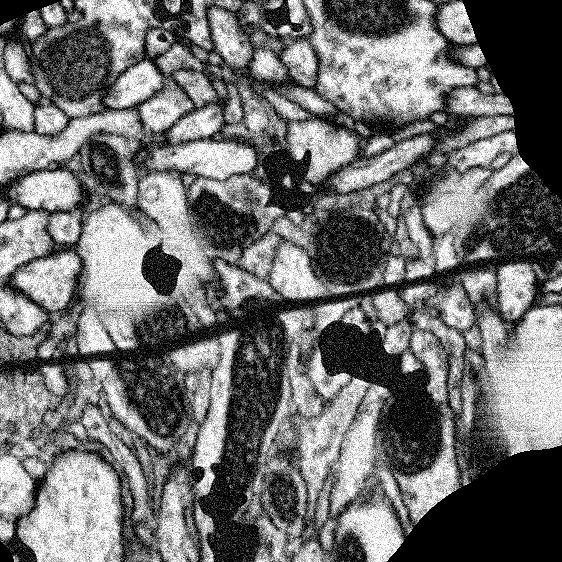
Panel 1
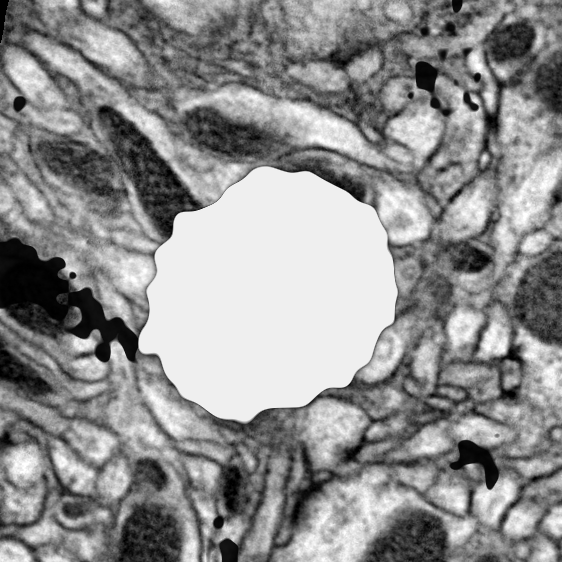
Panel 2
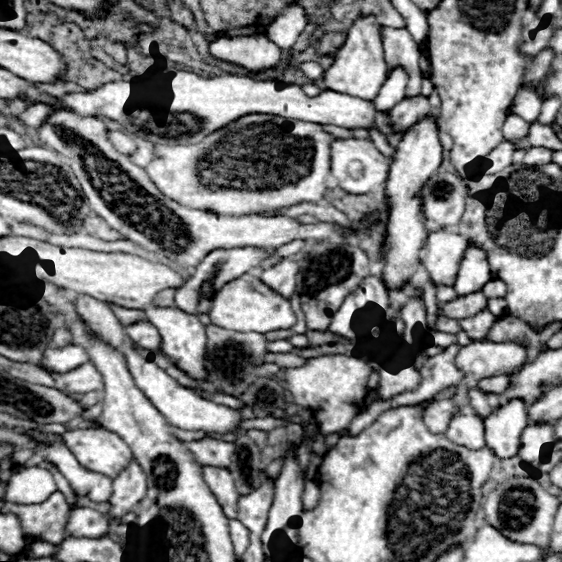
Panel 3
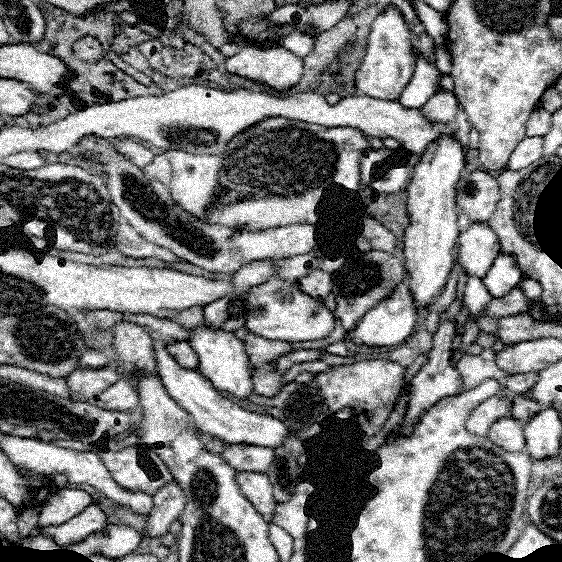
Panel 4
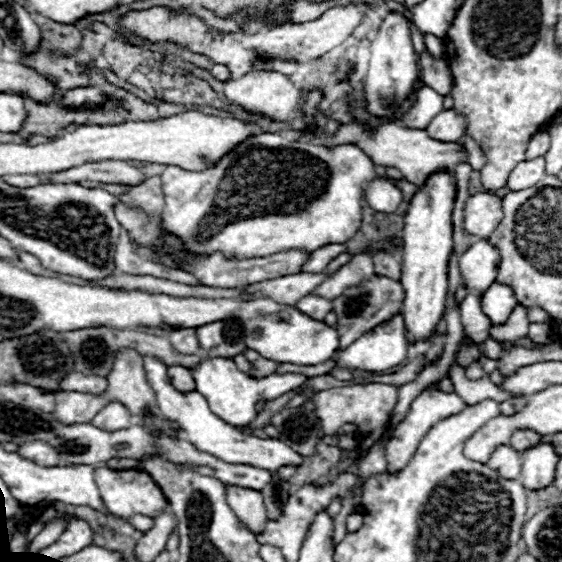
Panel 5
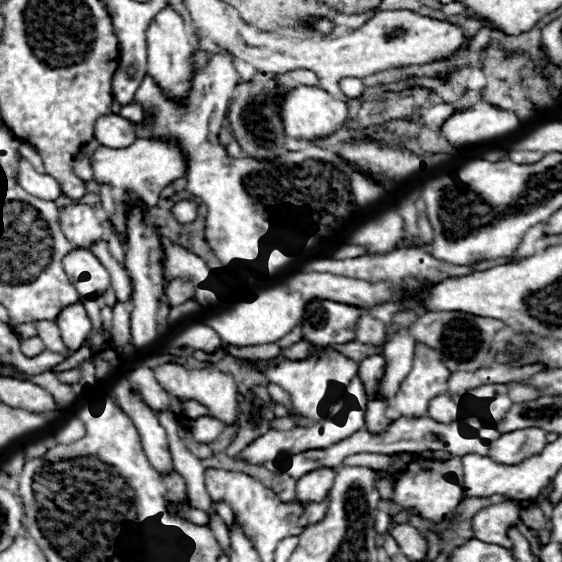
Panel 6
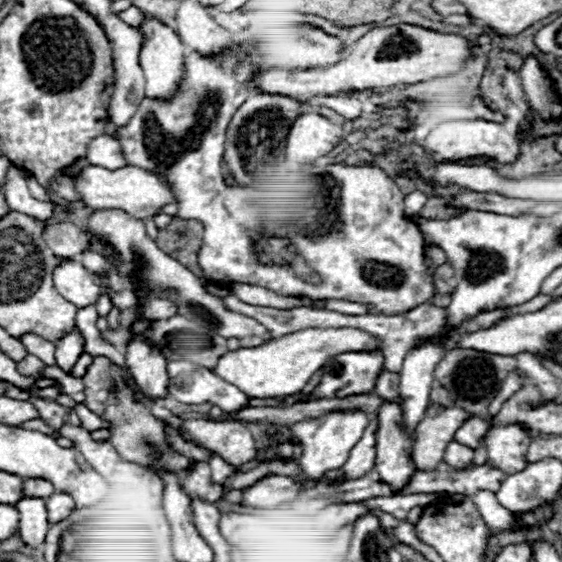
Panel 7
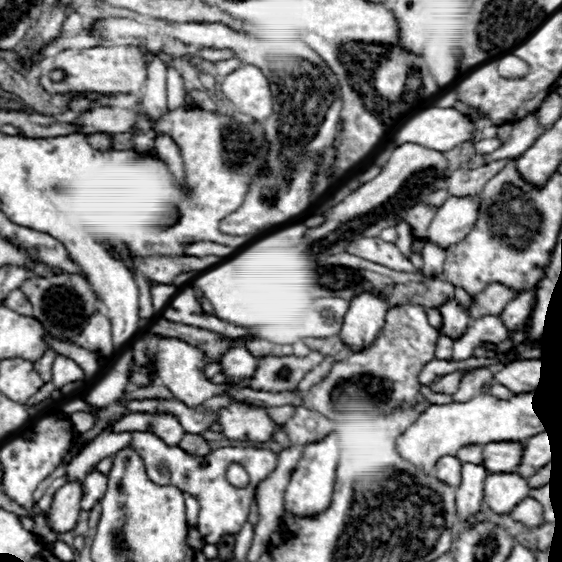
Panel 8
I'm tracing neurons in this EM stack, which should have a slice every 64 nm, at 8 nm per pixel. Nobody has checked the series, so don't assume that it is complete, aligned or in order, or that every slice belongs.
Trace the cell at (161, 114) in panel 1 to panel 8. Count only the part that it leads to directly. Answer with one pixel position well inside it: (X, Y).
(458, 216)

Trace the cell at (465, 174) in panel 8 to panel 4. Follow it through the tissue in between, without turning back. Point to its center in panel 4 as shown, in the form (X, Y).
(479, 195)

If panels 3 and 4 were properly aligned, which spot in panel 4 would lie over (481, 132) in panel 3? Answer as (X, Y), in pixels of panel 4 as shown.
(506, 130)

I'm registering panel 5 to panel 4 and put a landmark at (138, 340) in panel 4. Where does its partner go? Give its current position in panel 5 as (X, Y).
(135, 359)

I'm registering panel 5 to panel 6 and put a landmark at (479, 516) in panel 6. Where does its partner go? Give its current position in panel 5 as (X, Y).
(77, 524)

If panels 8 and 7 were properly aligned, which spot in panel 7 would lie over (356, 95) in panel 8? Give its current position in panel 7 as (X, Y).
(207, 134)

